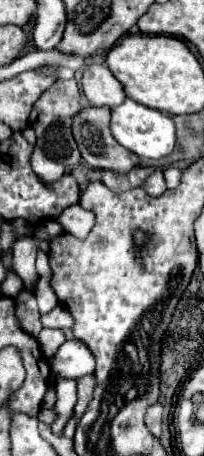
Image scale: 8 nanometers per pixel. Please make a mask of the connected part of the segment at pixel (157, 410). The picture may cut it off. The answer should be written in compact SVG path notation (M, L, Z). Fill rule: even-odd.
M154 404L154 406L148 410L148 414L146 414L146 424L148 424L148 428L150 428L150 432L152 432L154 436L160 436L160 432L162 432L162 406L160 406L160 404Z

